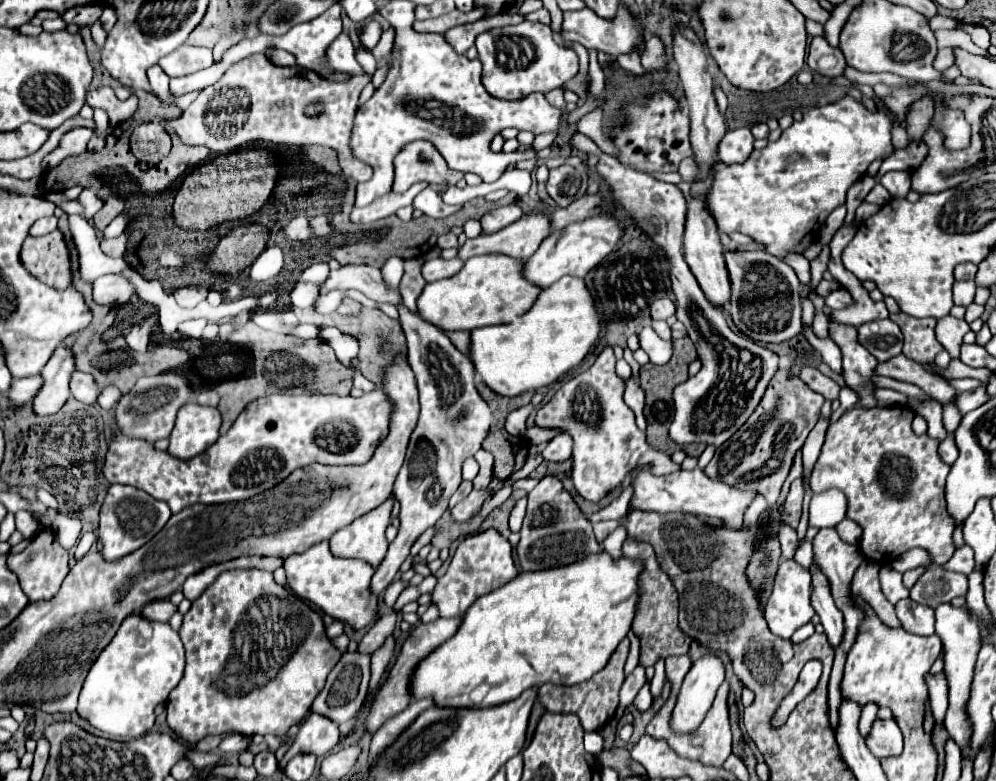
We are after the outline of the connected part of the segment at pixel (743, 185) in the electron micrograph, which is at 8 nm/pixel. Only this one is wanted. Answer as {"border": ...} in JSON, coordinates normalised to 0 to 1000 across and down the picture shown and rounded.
{"border":[[[925,106],[921,109],[907,109],[897,114],[887,129],[887,137],[881,142],[872,142],[868,134],[864,134],[860,127],[848,122],[840,127],[838,132],[818,137],[806,147],[804,155],[796,157],[792,165],[786,168],[786,173],[778,181],[772,183],[764,193],[756,193],[754,201],[746,211],[730,211],[724,219],[718,222],[716,239],[712,245],[712,270],[720,280],[722,296],[724,298],[736,298],[742,296],[746,301],[752,301],[758,311],[766,314],[766,319],[782,332],[788,332],[792,324],[808,324],[808,319],[820,306],[828,280],[832,273],[844,262],[848,262],[848,250],[852,239],[862,232],[870,214],[879,204],[891,204],[897,198],[899,188],[895,183],[895,165],[899,155],[911,165],[911,145],[917,132],[921,132],[927,124],[937,124],[939,129],[939,147],[933,157],[933,163],[941,165],[947,173],[947,186],[949,191],[971,191],[975,183],[975,160],[969,155],[967,142],[953,140],[949,134],[949,119],[945,117],[935,117],[927,111]]]}

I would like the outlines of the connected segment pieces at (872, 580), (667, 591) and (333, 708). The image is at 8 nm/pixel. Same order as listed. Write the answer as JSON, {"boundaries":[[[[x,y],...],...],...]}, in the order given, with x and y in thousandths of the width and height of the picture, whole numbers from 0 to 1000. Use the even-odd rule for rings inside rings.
{"boundaries":[[[[866,718],[856,739],[856,757],[860,757],[860,762],[872,772],[872,777],[879,782],[887,800],[901,803],[897,775],[891,770],[883,749],[883,723]]],[[[630,688],[626,693],[626,708],[636,713],[636,716],[644,716],[648,721],[648,754],[644,754],[644,764],[648,764],[648,775],[644,775],[644,785],[638,790],[636,803],[634,803],[636,810],[640,813],[642,823],[644,823],[642,849],[646,854],[656,854],[660,849],[660,844],[664,844],[664,841],[688,839],[692,834],[696,818],[690,810],[684,810],[684,805],[682,805],[682,798],[680,798],[680,787],[682,787],[680,757],[678,757],[678,749],[672,741],[672,736],[664,729],[656,700],[648,693]]],[[[358,834],[346,836],[342,841],[342,846],[338,849],[338,854],[328,867],[324,885],[314,898],[312,913],[324,915],[324,918],[332,921],[334,926],[342,928],[342,926],[350,923],[360,910],[360,905],[362,905],[362,900],[366,898],[366,890],[368,890],[368,877],[370,877],[370,839],[362,839]]]]}

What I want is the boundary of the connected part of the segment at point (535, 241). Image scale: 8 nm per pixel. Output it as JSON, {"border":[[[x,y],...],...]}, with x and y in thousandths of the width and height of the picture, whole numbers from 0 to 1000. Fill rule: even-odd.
{"border":[[[537,270],[533,275],[525,275],[523,280],[519,280],[517,286],[509,288],[503,296],[469,306],[461,321],[461,332],[469,334],[475,327],[489,327],[489,324],[507,324],[511,329],[529,332],[553,298],[555,293],[551,275]]]}

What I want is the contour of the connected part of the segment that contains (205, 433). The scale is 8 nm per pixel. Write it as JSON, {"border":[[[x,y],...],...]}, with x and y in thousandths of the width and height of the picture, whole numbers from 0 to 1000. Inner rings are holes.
{"border":[[[190,516],[178,531],[178,544],[170,560],[170,580],[180,588],[192,588],[204,580],[220,562],[222,529],[218,521]]]}

